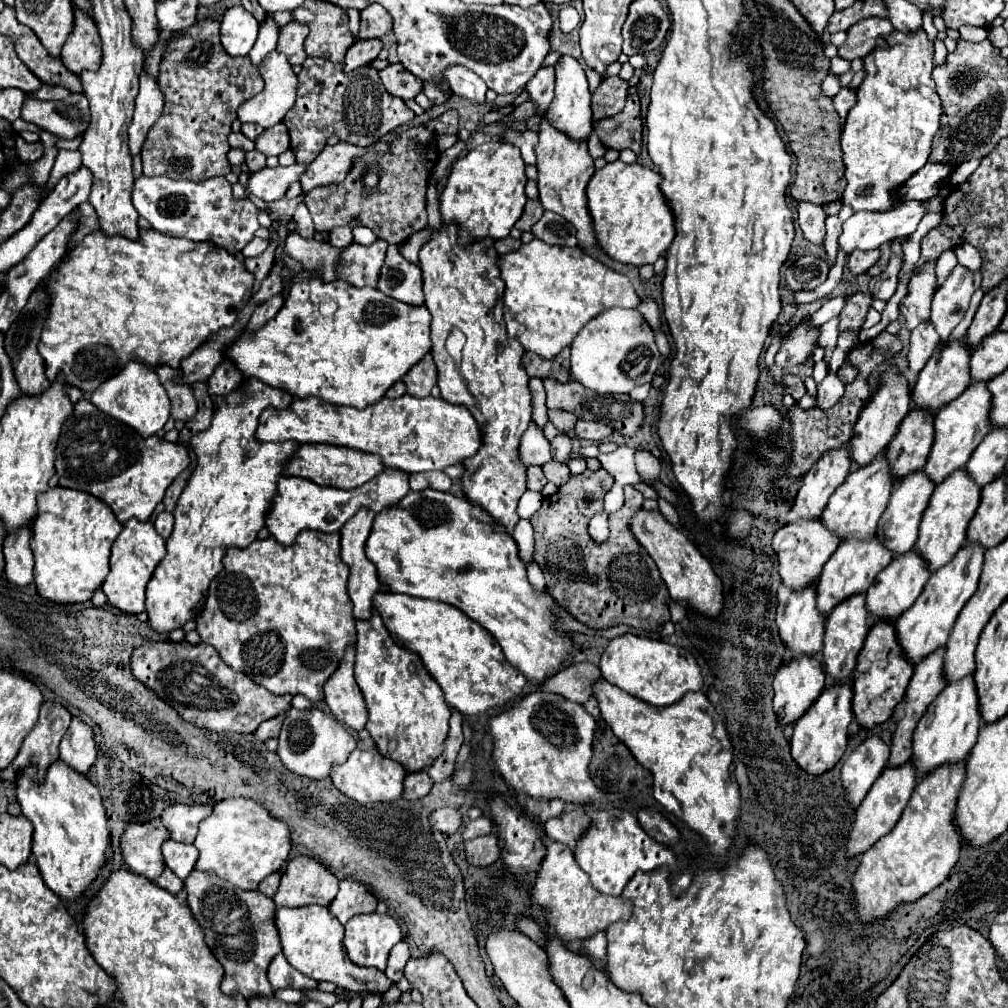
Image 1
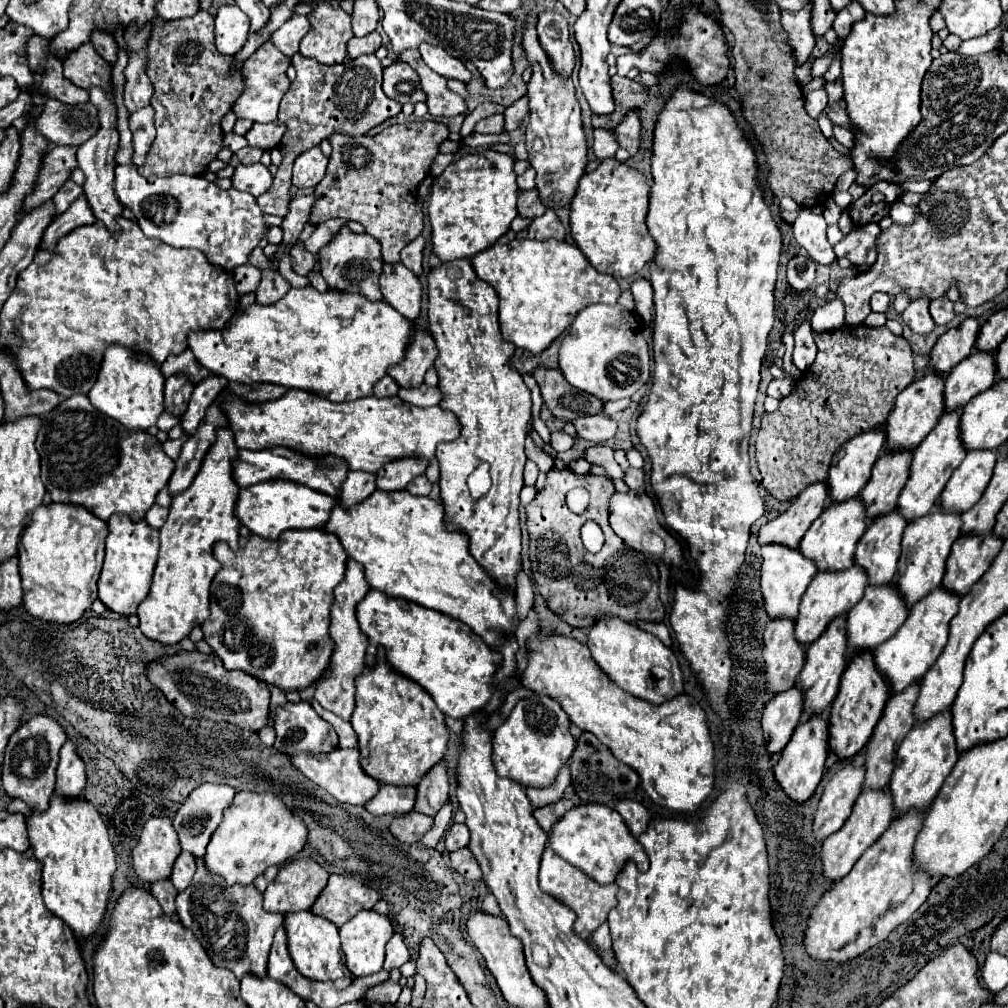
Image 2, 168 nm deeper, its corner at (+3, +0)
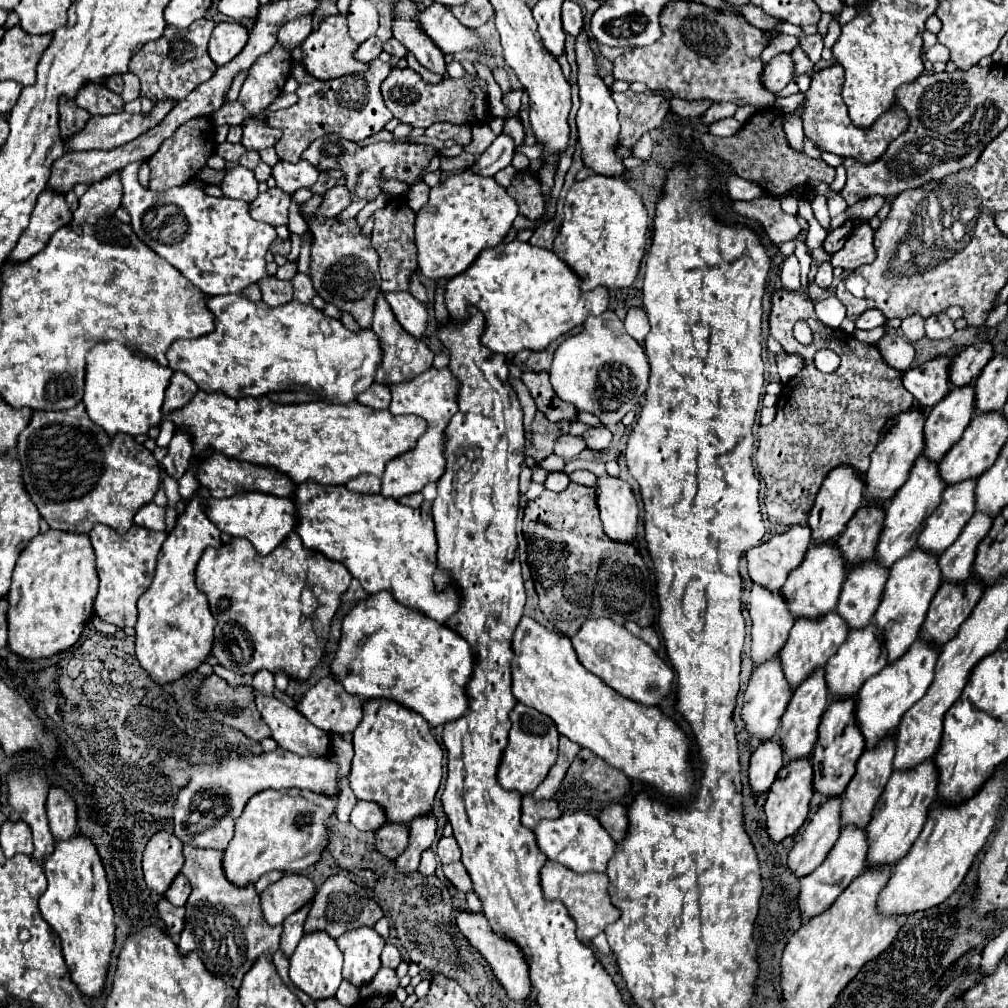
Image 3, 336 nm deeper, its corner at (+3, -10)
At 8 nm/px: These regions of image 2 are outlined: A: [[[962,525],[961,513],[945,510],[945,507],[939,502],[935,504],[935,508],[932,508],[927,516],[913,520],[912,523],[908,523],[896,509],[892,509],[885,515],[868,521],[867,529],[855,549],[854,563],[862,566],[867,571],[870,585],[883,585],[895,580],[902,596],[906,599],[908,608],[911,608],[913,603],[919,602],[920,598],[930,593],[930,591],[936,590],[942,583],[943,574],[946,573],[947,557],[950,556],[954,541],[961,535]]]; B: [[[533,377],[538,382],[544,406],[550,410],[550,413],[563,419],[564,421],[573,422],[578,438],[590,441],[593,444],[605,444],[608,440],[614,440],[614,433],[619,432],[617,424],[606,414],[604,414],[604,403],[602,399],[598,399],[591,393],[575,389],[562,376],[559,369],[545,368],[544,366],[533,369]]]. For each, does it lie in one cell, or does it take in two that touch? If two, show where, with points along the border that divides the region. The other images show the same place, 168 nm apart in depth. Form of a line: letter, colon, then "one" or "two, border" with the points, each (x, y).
A: two, border (908, 523), (904, 527), (901, 537), (901, 551), (897, 562), (895, 579)
B: two, border (603, 413), (585, 414), (578, 416), (572, 421)

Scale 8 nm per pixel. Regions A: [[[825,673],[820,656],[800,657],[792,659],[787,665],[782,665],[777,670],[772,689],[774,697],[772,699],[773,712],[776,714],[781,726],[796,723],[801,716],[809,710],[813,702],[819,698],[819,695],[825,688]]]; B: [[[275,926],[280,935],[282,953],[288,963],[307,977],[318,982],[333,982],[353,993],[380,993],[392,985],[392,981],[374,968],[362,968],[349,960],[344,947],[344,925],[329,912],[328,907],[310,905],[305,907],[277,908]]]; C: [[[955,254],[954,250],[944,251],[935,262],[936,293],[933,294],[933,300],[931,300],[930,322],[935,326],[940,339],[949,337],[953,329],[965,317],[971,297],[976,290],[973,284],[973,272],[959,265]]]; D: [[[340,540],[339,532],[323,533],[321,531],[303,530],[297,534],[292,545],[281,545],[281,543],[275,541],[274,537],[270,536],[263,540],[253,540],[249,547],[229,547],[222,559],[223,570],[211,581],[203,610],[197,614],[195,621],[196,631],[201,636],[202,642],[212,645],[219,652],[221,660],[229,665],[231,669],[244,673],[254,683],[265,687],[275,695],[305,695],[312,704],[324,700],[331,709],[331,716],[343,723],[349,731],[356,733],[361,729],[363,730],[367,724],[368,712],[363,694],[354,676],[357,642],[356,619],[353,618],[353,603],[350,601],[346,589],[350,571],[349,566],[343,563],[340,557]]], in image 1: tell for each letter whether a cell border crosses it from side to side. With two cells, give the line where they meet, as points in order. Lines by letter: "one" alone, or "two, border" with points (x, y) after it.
A: one
B: one
C: two, border (957, 263), (953, 271), (936, 288)
D: two, border (355, 646), (349, 645), (344, 650), (336, 668), (324, 681), (322, 686), (324, 699)

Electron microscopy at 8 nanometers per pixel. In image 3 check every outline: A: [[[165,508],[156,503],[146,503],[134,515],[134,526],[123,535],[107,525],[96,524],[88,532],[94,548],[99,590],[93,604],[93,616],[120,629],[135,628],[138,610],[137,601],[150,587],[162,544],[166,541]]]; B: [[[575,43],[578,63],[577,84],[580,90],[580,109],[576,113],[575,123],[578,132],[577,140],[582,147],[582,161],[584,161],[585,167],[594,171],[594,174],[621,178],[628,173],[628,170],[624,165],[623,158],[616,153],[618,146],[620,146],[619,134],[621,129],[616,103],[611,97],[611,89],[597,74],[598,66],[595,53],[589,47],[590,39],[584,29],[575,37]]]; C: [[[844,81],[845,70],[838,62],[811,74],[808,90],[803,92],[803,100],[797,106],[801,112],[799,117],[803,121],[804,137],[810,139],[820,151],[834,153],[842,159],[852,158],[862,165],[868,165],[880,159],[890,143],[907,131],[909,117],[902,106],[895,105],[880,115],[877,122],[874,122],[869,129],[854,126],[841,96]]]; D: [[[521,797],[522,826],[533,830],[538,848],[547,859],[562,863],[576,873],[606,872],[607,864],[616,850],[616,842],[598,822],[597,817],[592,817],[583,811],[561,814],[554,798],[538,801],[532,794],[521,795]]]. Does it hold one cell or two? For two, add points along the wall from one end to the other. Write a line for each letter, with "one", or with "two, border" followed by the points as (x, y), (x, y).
A: two, border (134, 524), (152, 530), (164, 531)
B: one
C: one
D: two, border (560, 813), (555, 818), (542, 818), (533, 829)

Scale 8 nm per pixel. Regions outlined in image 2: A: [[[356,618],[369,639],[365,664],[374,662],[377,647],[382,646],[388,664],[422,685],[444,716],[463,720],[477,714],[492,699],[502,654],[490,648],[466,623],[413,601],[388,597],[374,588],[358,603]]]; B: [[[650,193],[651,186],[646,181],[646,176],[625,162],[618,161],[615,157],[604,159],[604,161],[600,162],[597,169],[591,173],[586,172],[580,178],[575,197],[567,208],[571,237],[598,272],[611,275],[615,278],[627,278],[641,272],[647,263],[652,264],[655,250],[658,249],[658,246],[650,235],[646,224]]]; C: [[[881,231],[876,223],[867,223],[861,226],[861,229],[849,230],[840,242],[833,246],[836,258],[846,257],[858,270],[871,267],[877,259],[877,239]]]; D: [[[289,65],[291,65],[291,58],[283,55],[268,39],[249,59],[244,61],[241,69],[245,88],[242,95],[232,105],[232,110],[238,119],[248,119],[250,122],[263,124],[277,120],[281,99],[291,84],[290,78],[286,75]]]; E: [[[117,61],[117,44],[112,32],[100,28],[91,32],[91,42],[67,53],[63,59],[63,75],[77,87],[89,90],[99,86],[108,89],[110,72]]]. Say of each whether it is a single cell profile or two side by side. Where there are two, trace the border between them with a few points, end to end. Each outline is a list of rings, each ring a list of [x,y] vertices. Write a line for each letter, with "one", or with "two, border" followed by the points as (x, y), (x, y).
A: one
B: one
C: one
D: one
E: two, border (91, 42), (93, 48), (111, 66)

